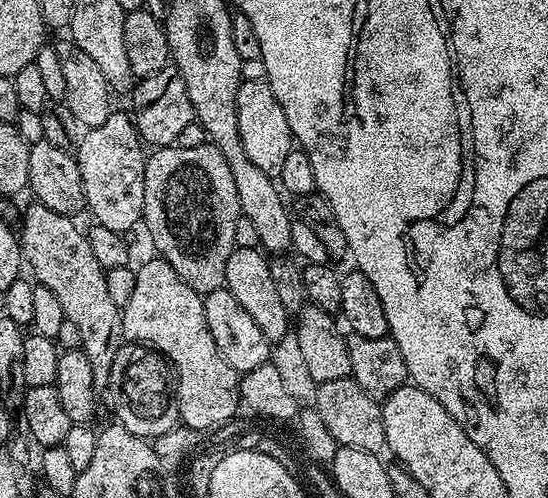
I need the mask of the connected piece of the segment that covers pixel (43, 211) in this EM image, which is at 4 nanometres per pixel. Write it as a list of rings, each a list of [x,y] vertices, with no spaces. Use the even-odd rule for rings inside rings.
[[[30,203],[21,217],[19,240],[24,264],[33,274],[32,280],[47,287],[59,298],[63,306],[66,321],[75,323],[81,340],[80,349],[91,363],[91,372],[95,375],[95,387],[98,391],[108,390],[111,363],[123,344],[122,306],[116,305],[107,292],[105,270],[99,267],[91,251],[88,236],[77,226],[72,217],[59,215],[51,207]]]

